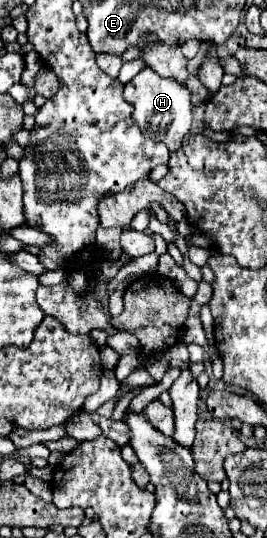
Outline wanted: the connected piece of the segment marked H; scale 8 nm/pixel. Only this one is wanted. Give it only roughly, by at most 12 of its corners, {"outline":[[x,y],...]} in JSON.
{"outline":[[144,68],[124,96],[142,134],[176,150],[192,124],[190,88]]}

